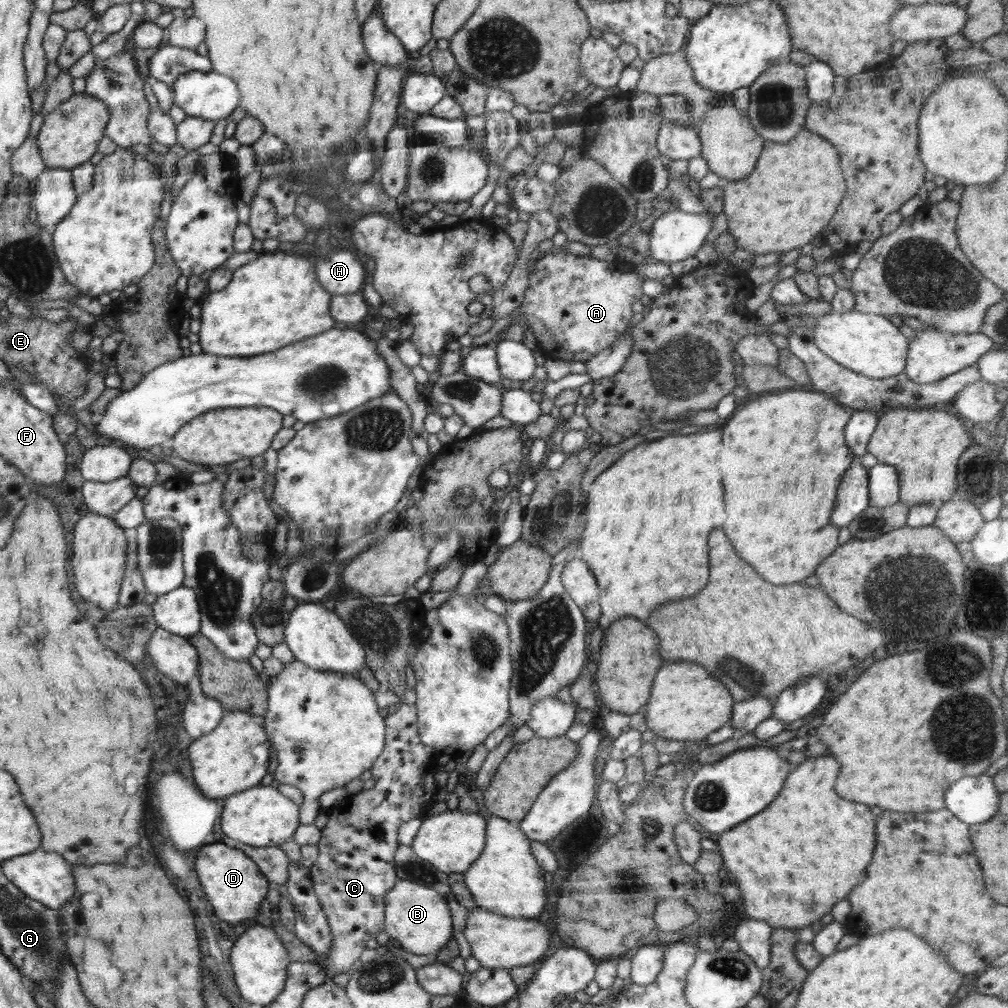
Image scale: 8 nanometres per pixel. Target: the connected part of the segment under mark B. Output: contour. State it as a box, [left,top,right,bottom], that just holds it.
[385,880,453,954]

